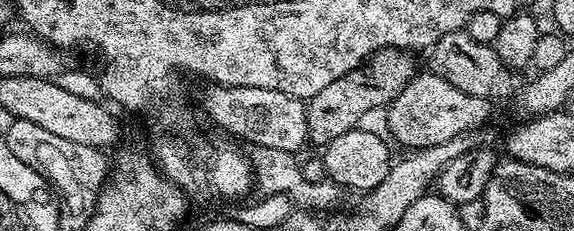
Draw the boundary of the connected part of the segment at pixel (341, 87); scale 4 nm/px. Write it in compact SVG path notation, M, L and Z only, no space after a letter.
M383 48L367 61L366 66L358 67L350 74L338 78L338 82L330 82L326 90L318 90L306 101L308 110L308 139L314 145L326 146L334 138L342 138L342 134L356 127L358 118L369 109L375 107L387 109L398 94L418 74L417 57L411 52Z

